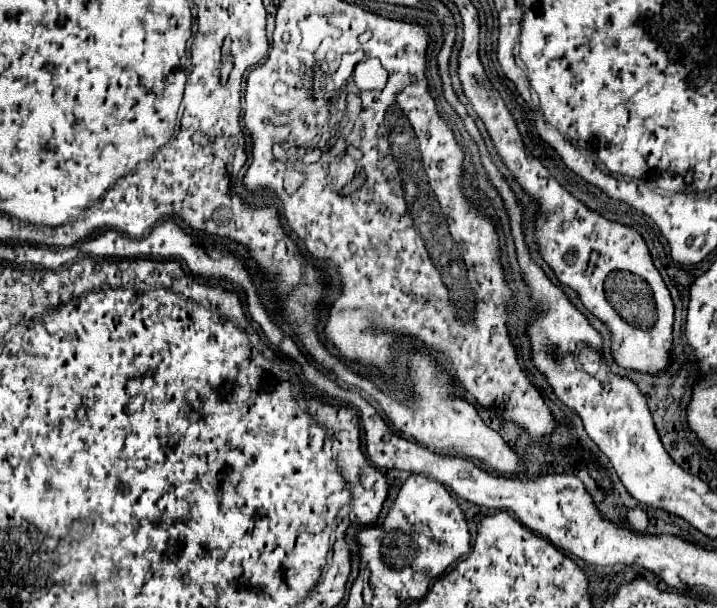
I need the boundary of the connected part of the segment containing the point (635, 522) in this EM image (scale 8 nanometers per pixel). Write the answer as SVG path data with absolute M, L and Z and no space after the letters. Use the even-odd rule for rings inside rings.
M641 508L629 510L627 522L631 524L631 528L633 528L635 532L645 532L645 530L647 530L647 514L645 514L645 510L641 510Z

